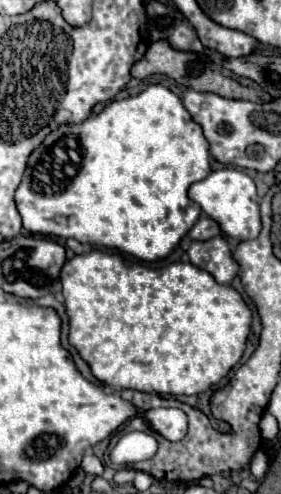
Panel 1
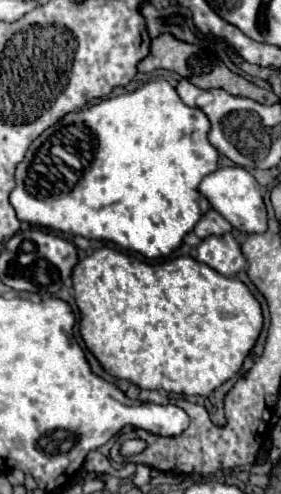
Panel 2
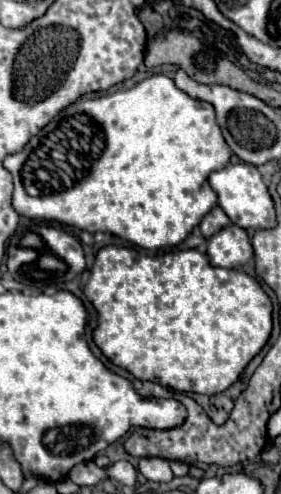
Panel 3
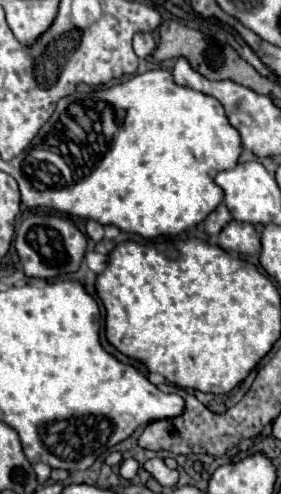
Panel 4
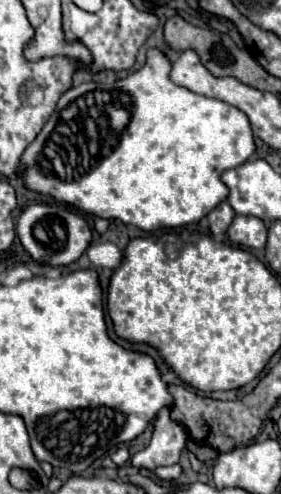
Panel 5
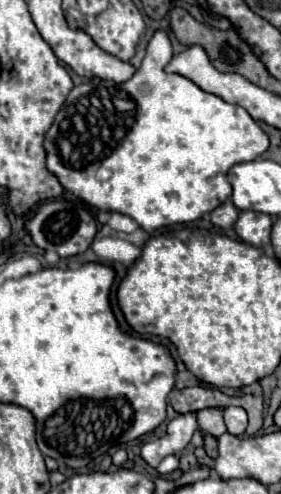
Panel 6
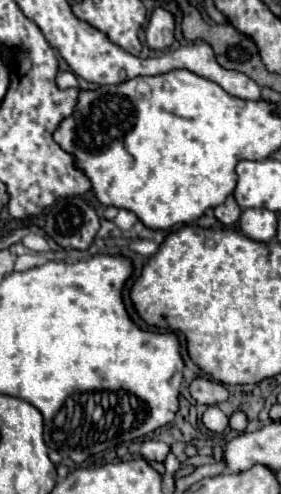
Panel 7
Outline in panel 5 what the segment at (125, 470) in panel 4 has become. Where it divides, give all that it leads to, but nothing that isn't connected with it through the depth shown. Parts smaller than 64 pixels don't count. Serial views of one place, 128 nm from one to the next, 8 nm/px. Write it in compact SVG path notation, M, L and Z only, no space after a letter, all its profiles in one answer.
M162 408L154 418L154 432L150 444L132 456L132 466L156 470L158 466L172 466L178 462L186 446L188 432L184 426L170 420L170 410Z

